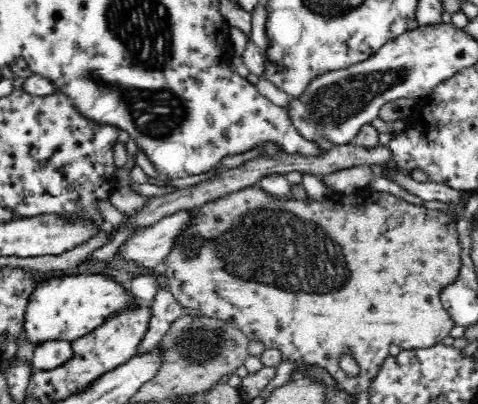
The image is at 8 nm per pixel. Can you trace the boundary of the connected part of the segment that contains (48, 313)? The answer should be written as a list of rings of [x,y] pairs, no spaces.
[[[71,274],[54,280],[46,280],[38,284],[37,290],[32,292],[26,307],[24,340],[36,346],[51,341],[67,341],[72,343],[79,340],[98,325],[106,317],[133,303],[134,296],[128,288],[119,286],[109,276],[103,274],[79,275]]]

